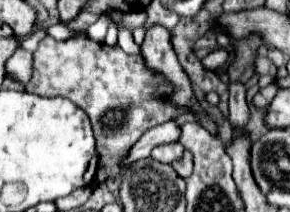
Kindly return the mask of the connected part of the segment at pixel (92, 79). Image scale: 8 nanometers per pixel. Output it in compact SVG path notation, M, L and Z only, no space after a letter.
M78 33L64 43L48 35L34 51L34 73L26 83L26 91L42 97L66 97L86 111L96 139L98 167L106 171L108 179L114 179L122 169L120 161L128 157L140 135L150 127L190 113L188 107L170 101L174 85L144 65L140 55L126 55L118 45L108 47L90 39L86 33Z

